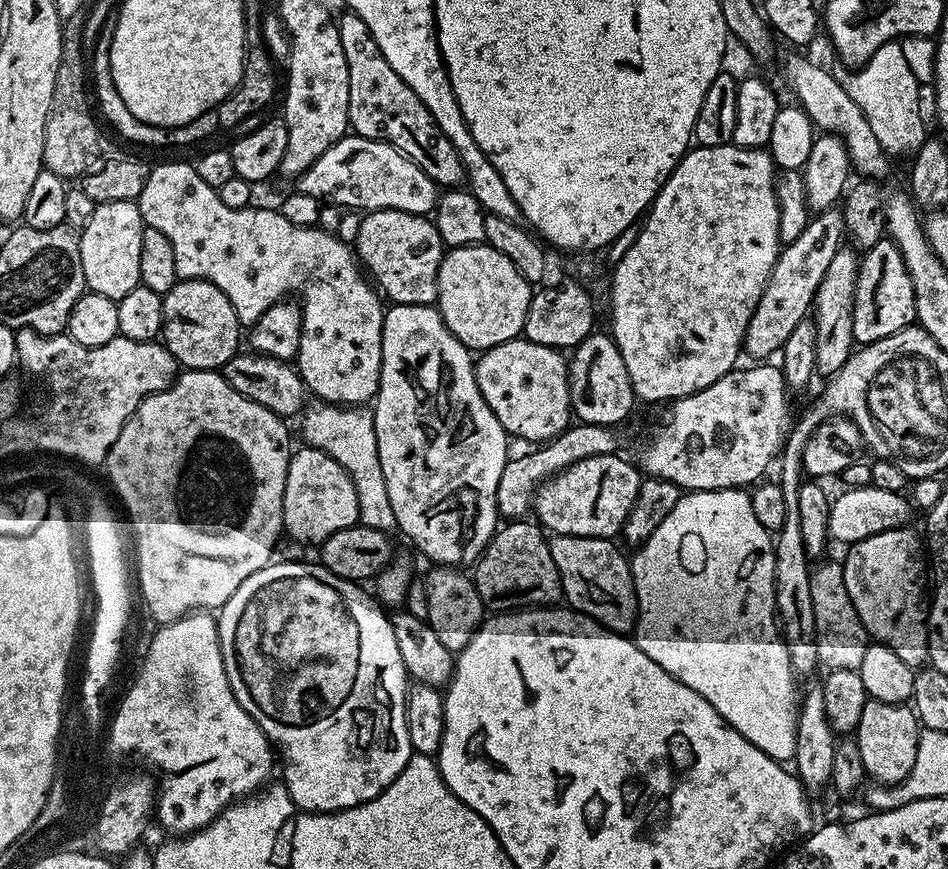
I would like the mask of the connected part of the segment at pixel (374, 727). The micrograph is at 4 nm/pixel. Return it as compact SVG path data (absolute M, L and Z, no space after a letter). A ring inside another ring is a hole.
M303 562L288 565L266 565L262 570L250 574L234 594L218 609L216 629L222 650L222 662L226 666L226 678L234 698L258 722L258 726L272 743L273 749L284 759L284 777L282 783L288 789L288 796L302 812L341 812L359 804L370 802L402 774L408 765L408 759L414 754L410 746L410 734L406 730L406 706L410 677L398 654L398 638L394 638L394 626L389 613L371 595L363 592L359 583L336 577L320 562Z

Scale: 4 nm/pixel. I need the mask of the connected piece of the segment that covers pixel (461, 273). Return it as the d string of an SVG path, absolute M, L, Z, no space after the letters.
M471 244L448 248L438 268L438 294L435 307L446 322L450 334L469 350L493 348L517 339L524 331L533 285L506 258L489 244Z

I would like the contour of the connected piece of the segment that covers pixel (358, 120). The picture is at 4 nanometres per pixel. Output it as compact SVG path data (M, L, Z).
M345 11L343 15L344 17L339 17L336 29L342 38L342 50L346 54L346 66L350 74L349 129L355 135L365 136L371 140L384 140L388 144L392 144L402 154L410 157L418 167L426 170L426 174L430 174L430 178L435 180L437 185L463 185L466 173L462 158L458 158L458 150L454 150L454 146L448 141L446 134L442 134L442 130L436 125L432 115L422 106L418 94L414 94L414 90L410 90L410 86L406 86L406 82L402 82L402 78L398 74L394 74L390 62L386 62L386 58L382 58L382 50L378 50L374 38L370 35L370 30L366 27L366 22L362 22L362 18L358 18L356 12Z

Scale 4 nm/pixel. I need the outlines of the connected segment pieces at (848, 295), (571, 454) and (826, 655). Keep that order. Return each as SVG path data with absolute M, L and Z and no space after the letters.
M852 246L841 247L838 254L834 254L834 262L830 262L830 270L826 270L826 278L822 278L822 286L818 286L816 291L816 299L814 301L814 323L816 325L816 370L821 377L827 378L843 366L843 363L850 358L854 351L854 318L852 311L854 310L854 294L856 293L856 275L860 270L861 257L858 255L857 249Z
M576 422L561 432L555 440L547 441L543 446L533 447L536 448L533 452L528 452L525 456L513 455L502 470L502 479L498 482L496 506L499 515L501 517L506 516L504 518L508 520L525 517L535 501L537 490L540 489L545 480L551 480L563 468L568 468L582 458L611 456L619 453L621 451L620 436L616 432L619 431L612 426Z
M828 562L817 565L810 580L810 598L813 599L816 634L816 649L819 654L819 665L825 669L858 670L866 654L870 637L854 604L847 593L843 565L839 562Z

